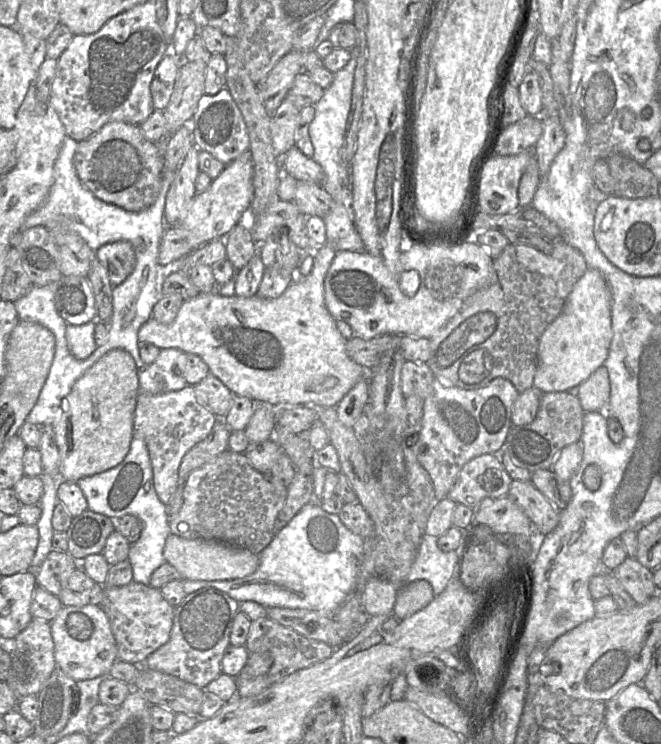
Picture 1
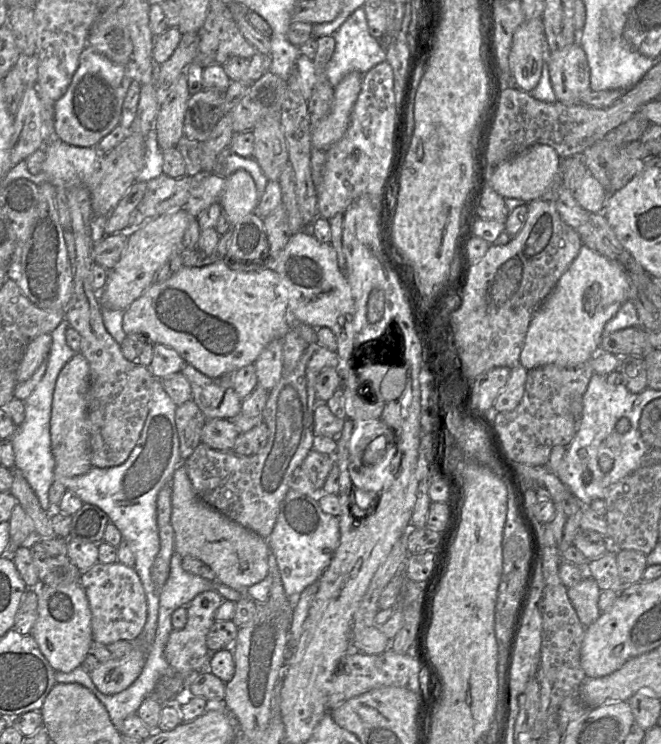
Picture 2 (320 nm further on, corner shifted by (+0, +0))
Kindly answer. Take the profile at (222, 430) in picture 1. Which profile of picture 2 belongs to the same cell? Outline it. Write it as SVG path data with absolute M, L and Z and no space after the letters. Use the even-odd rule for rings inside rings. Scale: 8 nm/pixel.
M185 363L181 373L188 379L192 399L206 419L235 419L241 413L242 399L233 387L233 375L211 378Z

